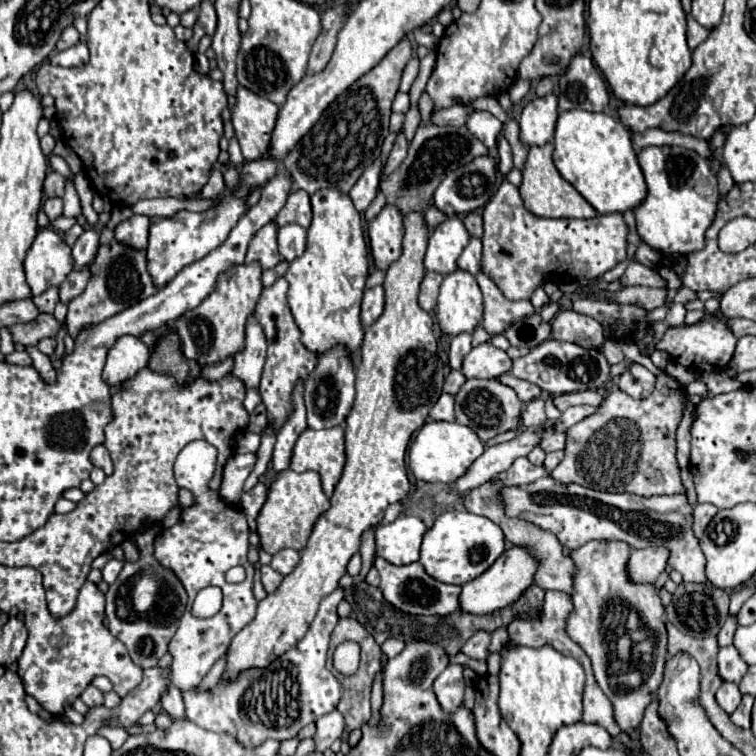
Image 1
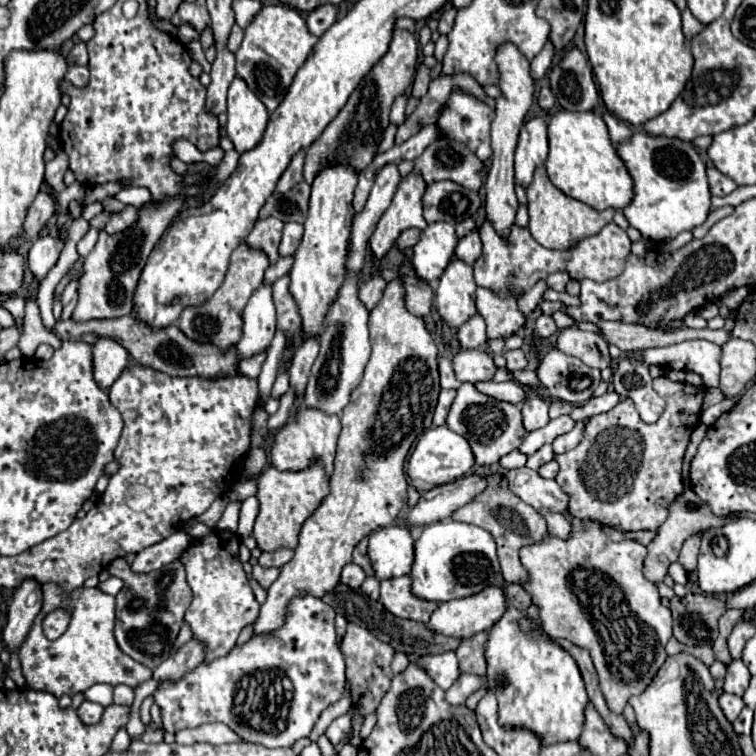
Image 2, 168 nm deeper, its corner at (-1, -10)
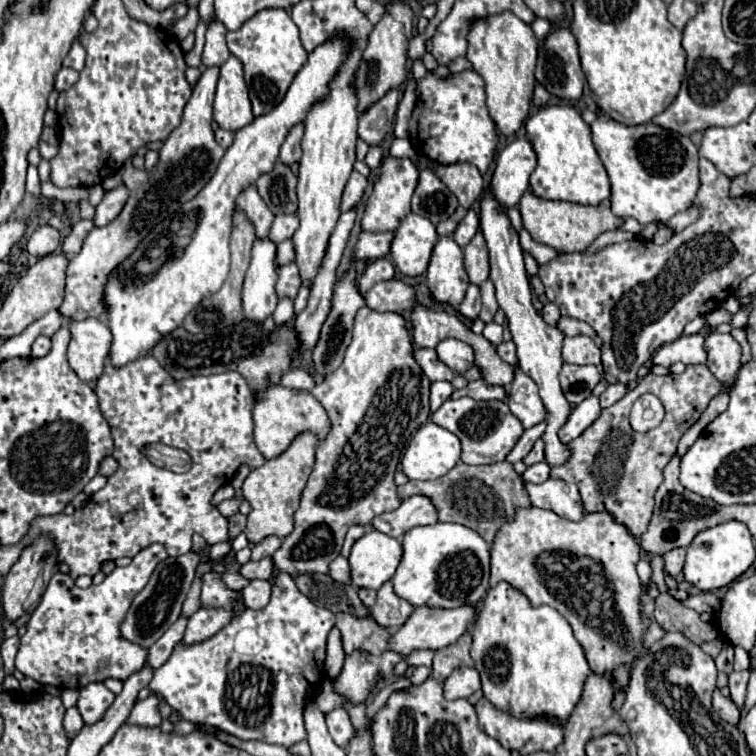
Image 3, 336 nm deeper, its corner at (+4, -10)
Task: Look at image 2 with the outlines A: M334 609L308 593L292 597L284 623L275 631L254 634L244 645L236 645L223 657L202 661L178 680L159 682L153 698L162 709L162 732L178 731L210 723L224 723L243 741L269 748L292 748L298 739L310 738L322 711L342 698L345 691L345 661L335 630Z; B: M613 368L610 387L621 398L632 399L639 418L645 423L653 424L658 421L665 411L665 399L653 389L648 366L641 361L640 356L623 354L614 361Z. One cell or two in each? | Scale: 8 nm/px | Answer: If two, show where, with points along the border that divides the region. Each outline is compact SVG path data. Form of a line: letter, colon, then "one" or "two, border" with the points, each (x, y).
A: one
B: one

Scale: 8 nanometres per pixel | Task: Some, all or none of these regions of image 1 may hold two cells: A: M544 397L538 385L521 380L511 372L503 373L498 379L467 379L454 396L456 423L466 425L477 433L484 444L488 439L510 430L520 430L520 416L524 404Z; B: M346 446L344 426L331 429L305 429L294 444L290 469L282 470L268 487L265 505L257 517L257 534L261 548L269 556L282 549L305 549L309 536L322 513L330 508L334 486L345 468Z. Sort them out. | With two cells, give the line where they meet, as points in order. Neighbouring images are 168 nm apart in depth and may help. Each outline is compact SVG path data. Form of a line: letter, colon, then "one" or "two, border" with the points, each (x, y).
A: two, border (497, 380), (510, 386), (524, 403)
B: two, border (290, 468), (297, 472), (312, 469), (318, 475), (321, 488), (329, 498)

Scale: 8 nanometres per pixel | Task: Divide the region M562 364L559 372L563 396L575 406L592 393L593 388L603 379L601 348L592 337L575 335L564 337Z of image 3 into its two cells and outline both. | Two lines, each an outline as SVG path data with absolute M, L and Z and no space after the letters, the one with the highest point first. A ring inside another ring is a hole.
M575 335L564 337L562 344L562 359L575 365L595 365L602 371L601 348L595 345L592 337Z
M563 362L558 377L563 396L575 406L592 394L593 388L603 379L603 373L595 365Z

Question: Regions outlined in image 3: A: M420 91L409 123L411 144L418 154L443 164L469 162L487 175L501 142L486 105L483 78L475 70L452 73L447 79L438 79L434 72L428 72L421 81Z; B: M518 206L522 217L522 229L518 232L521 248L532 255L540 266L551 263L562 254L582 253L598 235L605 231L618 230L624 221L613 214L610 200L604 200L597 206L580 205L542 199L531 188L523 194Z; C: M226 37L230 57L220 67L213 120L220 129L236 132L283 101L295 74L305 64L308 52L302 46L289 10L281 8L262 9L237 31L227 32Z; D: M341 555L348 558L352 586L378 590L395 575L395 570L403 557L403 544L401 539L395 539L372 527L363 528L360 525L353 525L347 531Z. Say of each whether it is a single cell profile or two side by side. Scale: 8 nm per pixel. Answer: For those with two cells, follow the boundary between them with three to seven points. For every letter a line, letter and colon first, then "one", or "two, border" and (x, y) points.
A: one
B: two, border (522, 227), (535, 241), (551, 246), (562, 253)
C: two, border (230, 54), (242, 66), (243, 80), (247, 88), (251, 110), (256, 116)
D: two, border (367, 528), (350, 548), (348, 557)

